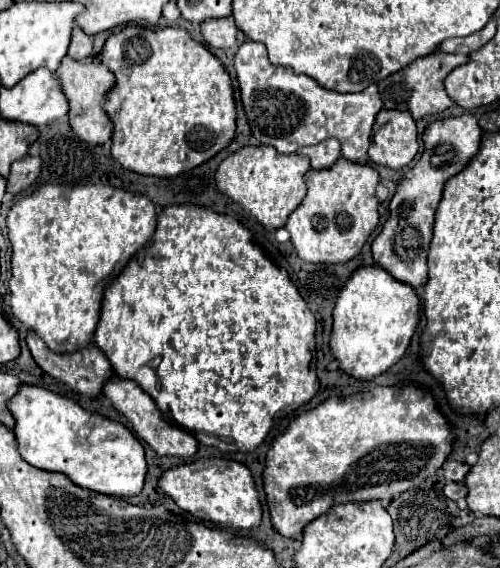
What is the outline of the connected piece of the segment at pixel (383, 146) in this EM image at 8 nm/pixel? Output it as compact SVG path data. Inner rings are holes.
M380 110L372 130L368 158L378 166L400 170L418 154L418 130L410 112Z

